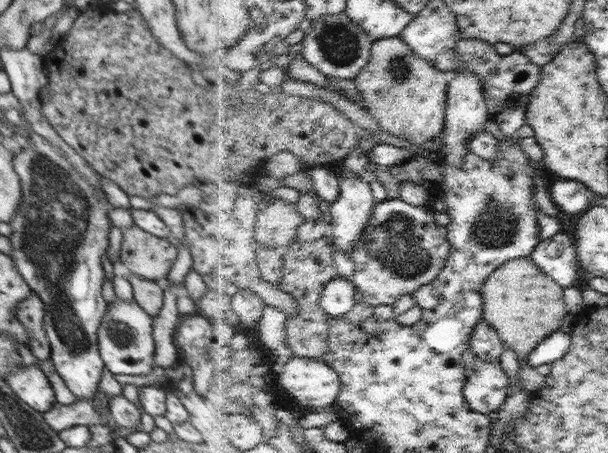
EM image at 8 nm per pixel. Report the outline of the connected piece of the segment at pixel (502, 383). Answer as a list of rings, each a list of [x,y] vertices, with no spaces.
[[[476,357],[473,369],[467,369],[469,381],[465,396],[474,410],[489,415],[498,413],[513,392],[510,375],[501,360]]]

